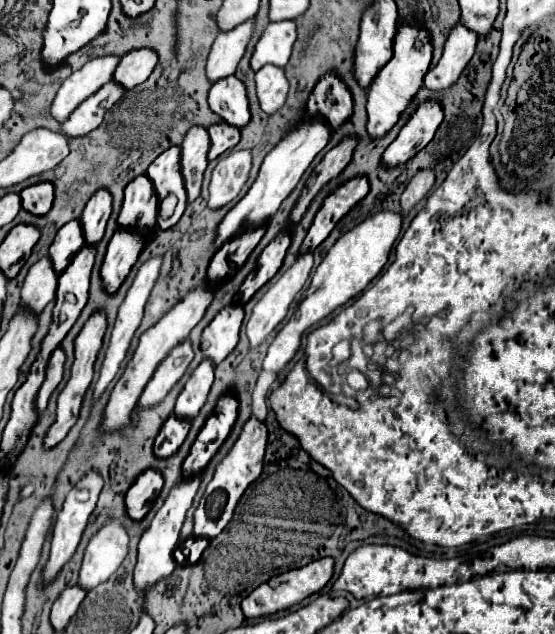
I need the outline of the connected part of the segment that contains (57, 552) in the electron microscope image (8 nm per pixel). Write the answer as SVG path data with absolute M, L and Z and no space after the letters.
M88 471L88 473L72 487L72 491L66 495L66 501L64 501L64 505L62 505L58 517L56 517L56 525L54 525L54 531L52 531L52 549L50 549L50 559L48 559L46 567L44 567L44 583L48 583L48 579L52 581L52 579L58 575L58 571L60 571L60 569L70 561L70 557L74 555L74 551L76 551L76 547L78 547L78 543L80 543L82 531L84 531L84 527L86 527L86 523L88 523L88 517L90 517L90 513L92 513L94 507L96 507L96 501L98 501L98 495L100 495L102 487L104 487L102 475L96 473L96 471Z

